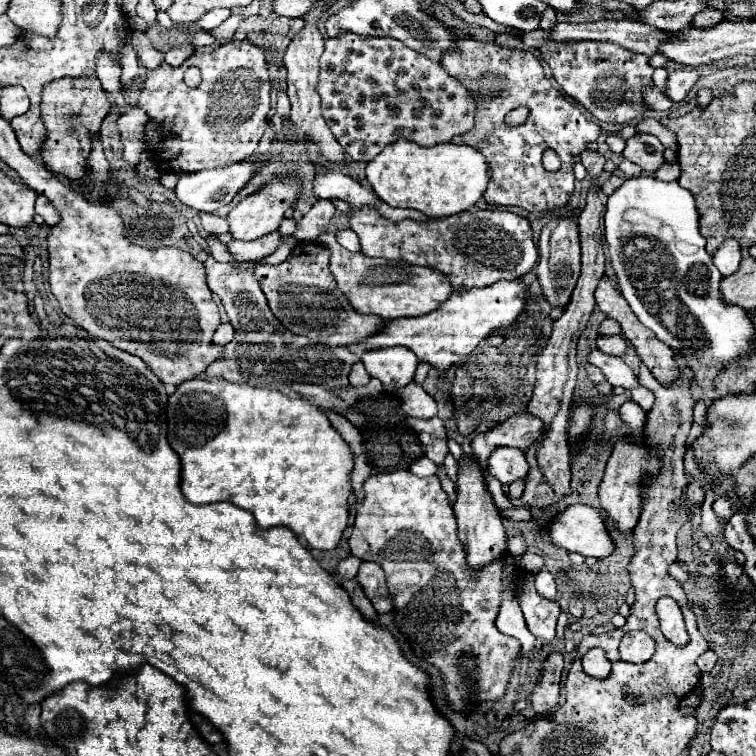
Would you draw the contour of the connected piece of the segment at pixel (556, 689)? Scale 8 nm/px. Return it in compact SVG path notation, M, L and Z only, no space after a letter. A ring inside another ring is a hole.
M552 652L542 668L542 676L532 692L532 708L536 714L546 716L556 704L560 694L560 674L562 674L562 652Z

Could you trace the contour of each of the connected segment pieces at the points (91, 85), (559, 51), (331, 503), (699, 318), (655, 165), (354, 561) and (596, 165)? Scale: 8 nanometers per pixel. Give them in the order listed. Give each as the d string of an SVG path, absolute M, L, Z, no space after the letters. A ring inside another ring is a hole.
M84 72L78 78L60 78L52 80L42 88L40 118L46 128L46 140L40 146L42 164L68 180L78 180L88 168L88 156L92 152L92 136L100 130L104 116L110 110L110 100L96 74Z
M546 42L540 46L540 60L550 66L560 88L602 122L626 124L650 110L644 102L644 90L652 86L654 68L644 54L612 42Z
M186 380L168 400L168 440L182 460L182 492L192 504L228 500L250 510L260 528L286 526L302 534L310 548L332 550L348 526L350 472L354 456L328 416L302 398L288 398L268 386L230 384L226 380Z
M654 176L626 180L608 196L604 240L620 294L640 322L662 342L668 342L674 350L692 352L708 366L748 358L754 346L752 320L746 310L726 308L722 302L718 288L722 274L706 252L706 240L698 230L694 196L686 188ZM636 236L658 240L662 246L628 246L628 240Z
M636 134L626 142L624 158L638 164L644 172L654 174L664 164L664 146L656 136Z
M348 556L346 560L342 560L336 568L336 574L340 576L340 580L350 580L350 578L356 578L356 572L358 572L358 566L360 566L360 558L356 556Z
M584 150L582 154L580 154L580 158L582 158L582 164L584 164L584 168L588 170L588 174L590 176L598 176L598 174L602 174L602 170L604 170L604 156L600 154L600 152L590 152L590 150Z

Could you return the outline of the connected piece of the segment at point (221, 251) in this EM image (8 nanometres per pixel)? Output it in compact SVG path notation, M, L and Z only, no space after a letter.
M208 238L208 246L210 246L210 254L220 260L220 262L232 262L232 258L228 258L228 250L222 242L218 242L216 238Z

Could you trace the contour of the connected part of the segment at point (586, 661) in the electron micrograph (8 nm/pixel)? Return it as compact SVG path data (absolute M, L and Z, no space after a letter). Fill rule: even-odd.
M600 648L588 650L586 656L582 658L582 666L584 666L584 672L590 674L592 678L608 678L612 670L606 654Z

